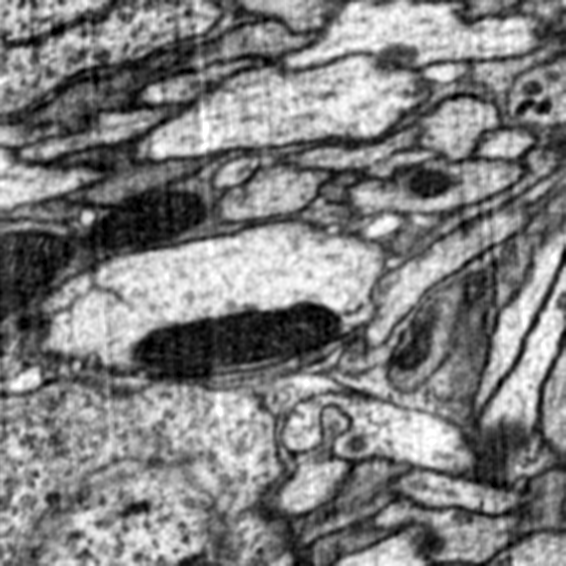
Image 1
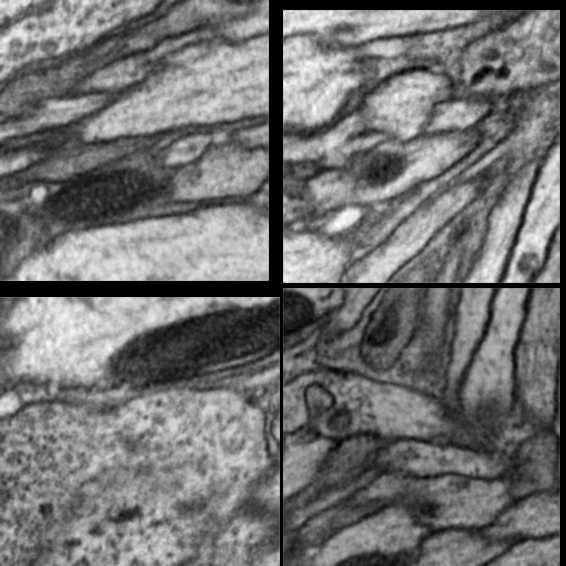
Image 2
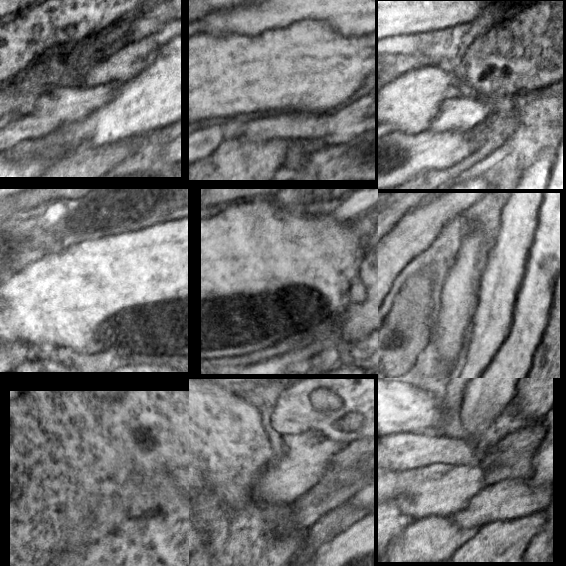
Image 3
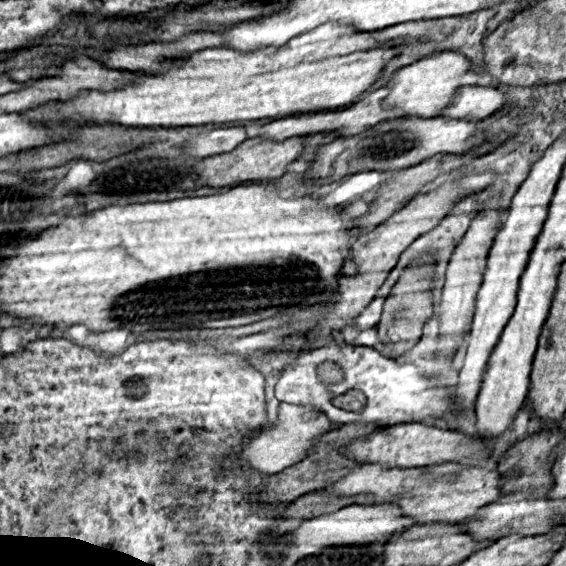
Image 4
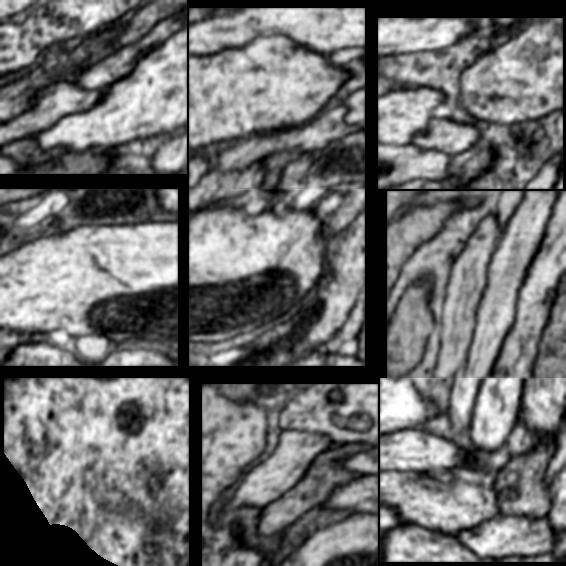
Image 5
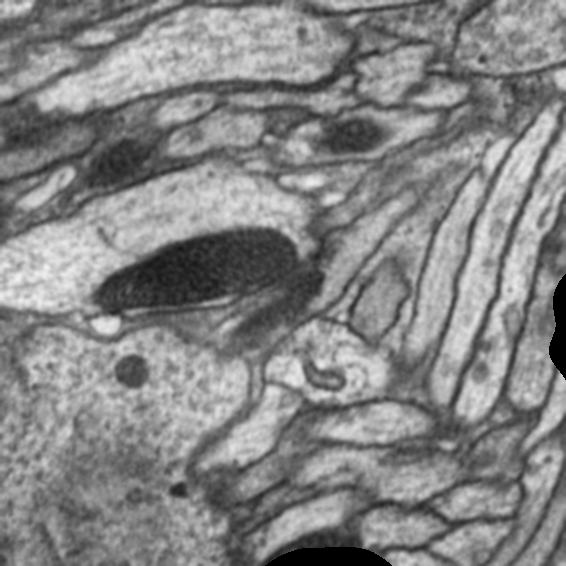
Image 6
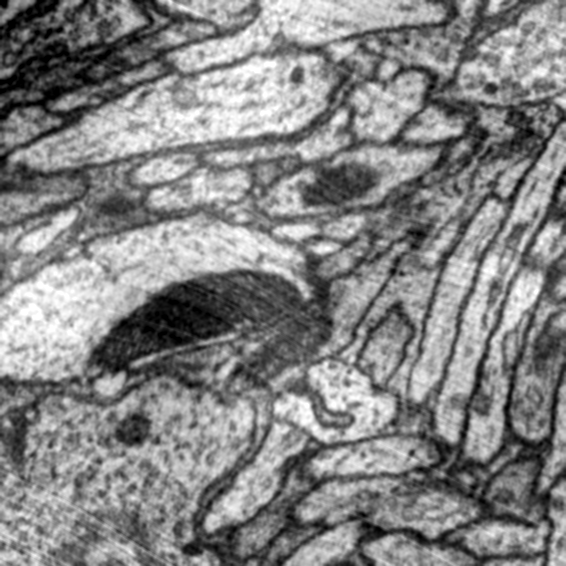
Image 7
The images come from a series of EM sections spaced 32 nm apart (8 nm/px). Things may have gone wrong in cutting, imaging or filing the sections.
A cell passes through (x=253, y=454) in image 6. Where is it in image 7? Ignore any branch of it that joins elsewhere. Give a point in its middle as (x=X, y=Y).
(x=255, y=486)

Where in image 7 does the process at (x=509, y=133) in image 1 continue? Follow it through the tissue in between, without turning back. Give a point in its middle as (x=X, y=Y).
(x=432, y=126)

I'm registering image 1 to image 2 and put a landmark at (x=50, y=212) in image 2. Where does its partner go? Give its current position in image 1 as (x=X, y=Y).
(x=98, y=237)

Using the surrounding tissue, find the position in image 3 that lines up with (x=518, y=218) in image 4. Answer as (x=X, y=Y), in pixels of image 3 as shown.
(x=510, y=231)

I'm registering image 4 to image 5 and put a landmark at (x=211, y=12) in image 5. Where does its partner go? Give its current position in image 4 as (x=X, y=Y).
(x=254, y=10)

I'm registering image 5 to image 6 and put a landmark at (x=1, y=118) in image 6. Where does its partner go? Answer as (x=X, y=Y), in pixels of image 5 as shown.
(x=2, y=155)

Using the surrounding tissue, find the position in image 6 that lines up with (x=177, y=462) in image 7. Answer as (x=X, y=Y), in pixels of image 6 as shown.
(x=175, y=406)

